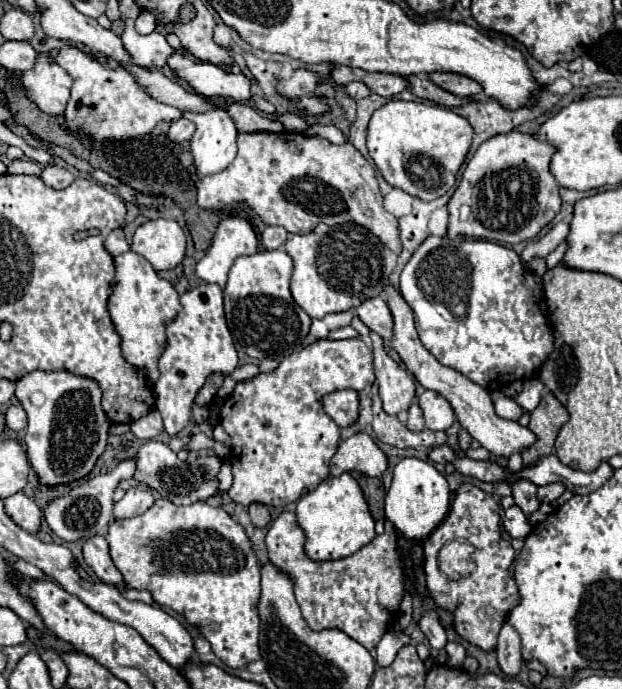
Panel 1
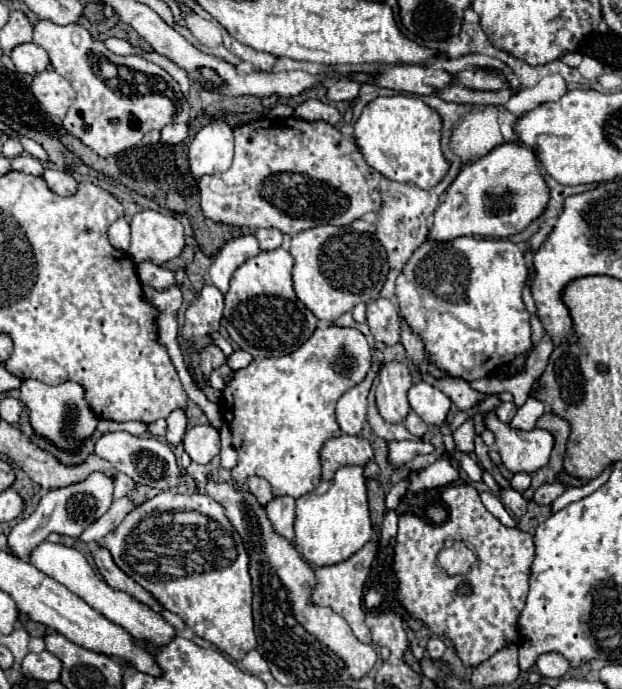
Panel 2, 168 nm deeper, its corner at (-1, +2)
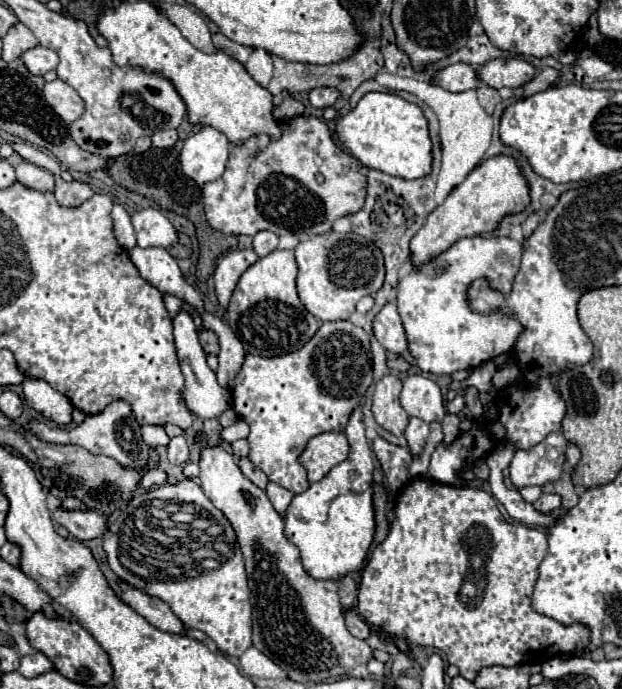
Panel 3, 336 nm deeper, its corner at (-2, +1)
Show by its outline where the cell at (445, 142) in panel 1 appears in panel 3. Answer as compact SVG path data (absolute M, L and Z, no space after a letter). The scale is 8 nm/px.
M392 93L364 95L352 111L338 117L336 133L342 145L368 169L378 169L392 177L402 177L402 179L422 179L428 177L428 171L432 171L432 141L428 133L428 121L418 105L408 103L398 95Z

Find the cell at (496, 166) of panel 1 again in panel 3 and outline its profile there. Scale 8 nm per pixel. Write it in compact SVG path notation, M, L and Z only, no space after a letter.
M496 155L480 163L462 183L456 187L446 201L436 207L424 227L412 237L410 249L412 249L412 263L420 267L422 263L430 261L438 253L446 251L454 241L462 237L474 237L474 235L484 235L492 233L498 229L500 221L506 215L512 213L522 213L530 205L530 189L528 181L522 175L518 163L514 157L508 155Z

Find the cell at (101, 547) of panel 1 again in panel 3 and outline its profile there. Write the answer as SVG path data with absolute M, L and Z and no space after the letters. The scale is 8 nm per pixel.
M120 581L120 589L122 589L120 599L128 607L132 607L138 615L142 615L150 625L154 625L162 631L170 631L170 633L184 633L182 621L172 613L172 609L162 599L150 597L146 593L142 593L140 589L130 587L124 581Z

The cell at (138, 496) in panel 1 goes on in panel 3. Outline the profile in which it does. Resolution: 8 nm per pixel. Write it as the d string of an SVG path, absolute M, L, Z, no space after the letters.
M60 511L52 513L54 523L66 527L70 535L78 541L90 541L102 537L108 529L108 515L100 515L100 511Z

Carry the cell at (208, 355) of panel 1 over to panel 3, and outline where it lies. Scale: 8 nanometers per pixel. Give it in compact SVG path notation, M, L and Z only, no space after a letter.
M184 435L172 437L168 443L168 459L172 465L182 465L188 461L188 445Z

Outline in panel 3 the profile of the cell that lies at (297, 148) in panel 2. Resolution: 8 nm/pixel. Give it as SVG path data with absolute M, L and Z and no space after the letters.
M300 115L278 121L278 125L282 129L282 137L276 141L260 133L252 135L240 145L232 145L224 175L202 187L204 213L212 229L230 235L256 235L262 229L276 235L320 235L330 231L336 219L356 213L360 207L364 207L368 187L366 173L360 171L364 167L334 141L324 121Z

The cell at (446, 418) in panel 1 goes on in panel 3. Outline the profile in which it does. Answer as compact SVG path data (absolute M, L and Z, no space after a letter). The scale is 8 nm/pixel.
M420 373L408 375L400 393L400 403L410 417L418 417L426 423L442 421L446 417L440 387Z

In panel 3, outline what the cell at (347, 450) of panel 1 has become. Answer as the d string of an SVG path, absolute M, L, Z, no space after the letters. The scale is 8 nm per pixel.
M320 433L316 435L314 439L310 439L310 443L306 445L304 453L300 455L300 463L306 467L308 471L308 481L310 483L316 483L320 479L324 479L324 475L328 475L328 471L336 465L336 463L342 463L346 461L350 455L350 445L348 445L348 439L344 433Z

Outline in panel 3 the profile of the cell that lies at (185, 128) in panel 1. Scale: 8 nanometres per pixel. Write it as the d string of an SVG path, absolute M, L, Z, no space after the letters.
M164 129L164 131L158 131L152 135L152 145L154 147L162 147L162 149L168 149L168 147L174 147L178 141L178 131L176 129Z

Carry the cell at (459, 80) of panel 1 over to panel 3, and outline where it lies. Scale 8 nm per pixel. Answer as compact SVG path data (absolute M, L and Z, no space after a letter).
M508 57L508 59L494 59L484 63L478 71L478 79L492 89L502 89L502 87L518 89L524 83L528 83L534 73L536 69L530 63Z

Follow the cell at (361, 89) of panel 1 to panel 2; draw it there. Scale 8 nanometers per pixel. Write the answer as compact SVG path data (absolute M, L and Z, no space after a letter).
M339 78L327 86L327 98L331 102L351 102L359 94L359 84L349 78Z

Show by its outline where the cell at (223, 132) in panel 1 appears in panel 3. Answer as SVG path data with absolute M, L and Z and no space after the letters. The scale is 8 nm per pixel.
M202 127L198 133L184 141L180 151L180 163L186 177L198 185L218 179L228 163L230 141L214 127Z

